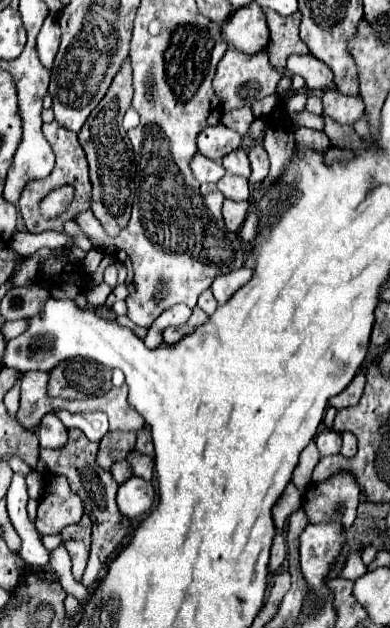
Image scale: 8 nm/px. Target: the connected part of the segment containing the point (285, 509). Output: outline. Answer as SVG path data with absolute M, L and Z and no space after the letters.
M290 483L288 489L282 493L280 501L276 503L274 511L272 511L272 513L274 513L276 529L278 529L280 533L282 533L282 527L284 527L284 523L286 523L286 519L288 519L294 511L298 511L300 505L302 505L302 495L300 495L300 491Z

